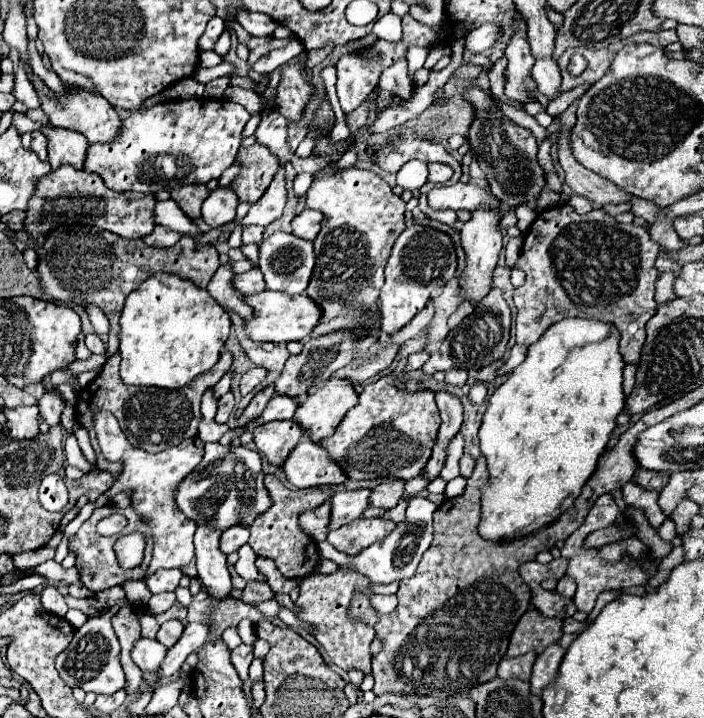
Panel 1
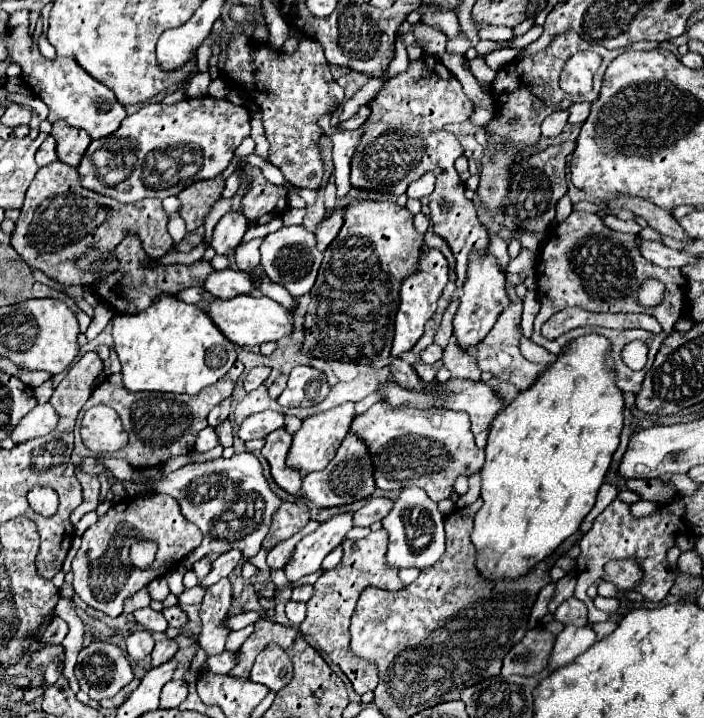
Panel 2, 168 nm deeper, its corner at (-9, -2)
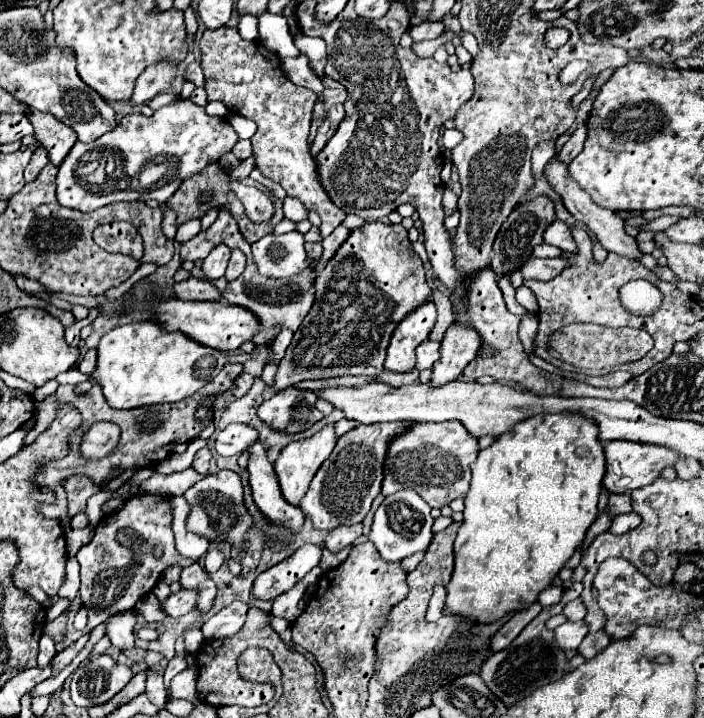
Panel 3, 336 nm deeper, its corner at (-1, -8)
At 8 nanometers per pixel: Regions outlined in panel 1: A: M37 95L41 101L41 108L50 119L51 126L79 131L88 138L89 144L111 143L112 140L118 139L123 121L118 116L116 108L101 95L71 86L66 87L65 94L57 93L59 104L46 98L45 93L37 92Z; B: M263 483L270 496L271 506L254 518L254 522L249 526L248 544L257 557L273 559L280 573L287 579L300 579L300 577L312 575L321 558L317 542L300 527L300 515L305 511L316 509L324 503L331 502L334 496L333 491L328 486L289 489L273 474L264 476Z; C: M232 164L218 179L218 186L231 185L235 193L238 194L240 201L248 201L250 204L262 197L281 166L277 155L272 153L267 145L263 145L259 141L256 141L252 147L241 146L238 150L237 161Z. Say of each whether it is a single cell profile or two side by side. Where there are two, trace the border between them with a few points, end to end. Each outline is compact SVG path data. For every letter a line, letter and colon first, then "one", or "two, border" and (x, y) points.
A: one
B: one
C: two, border (237, 161), (242, 167), (231, 180), (231, 184)

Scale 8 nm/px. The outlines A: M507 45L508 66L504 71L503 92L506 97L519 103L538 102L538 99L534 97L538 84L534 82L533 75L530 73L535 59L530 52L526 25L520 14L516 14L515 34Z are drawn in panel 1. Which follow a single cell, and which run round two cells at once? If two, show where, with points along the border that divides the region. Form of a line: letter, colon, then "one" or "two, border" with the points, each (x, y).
A: one

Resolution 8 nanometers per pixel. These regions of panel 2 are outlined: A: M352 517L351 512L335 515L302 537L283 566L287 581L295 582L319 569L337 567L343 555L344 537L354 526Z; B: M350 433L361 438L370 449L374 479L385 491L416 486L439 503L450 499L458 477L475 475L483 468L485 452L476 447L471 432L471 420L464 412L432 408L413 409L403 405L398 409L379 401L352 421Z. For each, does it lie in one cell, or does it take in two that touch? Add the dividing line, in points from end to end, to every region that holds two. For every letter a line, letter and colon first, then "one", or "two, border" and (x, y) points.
A: two, border (341, 544), (321, 562), (322, 568)
B: one

